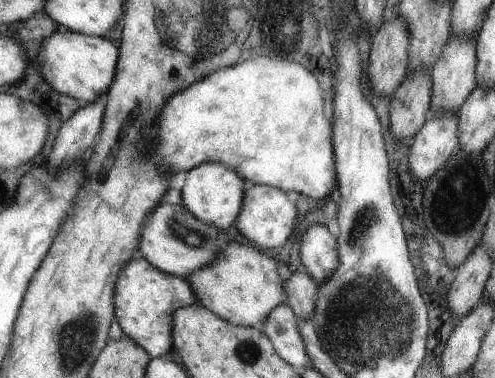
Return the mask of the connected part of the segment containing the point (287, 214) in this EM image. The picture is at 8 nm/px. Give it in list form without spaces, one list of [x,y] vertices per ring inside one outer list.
[[[247,184],[243,204],[236,216],[234,227],[249,242],[261,248],[277,248],[285,244],[295,220],[295,206],[285,198],[285,191],[269,186]]]

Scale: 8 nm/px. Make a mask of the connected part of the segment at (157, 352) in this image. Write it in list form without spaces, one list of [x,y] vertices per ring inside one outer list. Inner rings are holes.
[[[146,257],[128,260],[116,280],[115,320],[125,337],[135,341],[152,357],[161,357],[172,348],[172,316],[181,307],[197,304],[186,278],[155,268]]]

